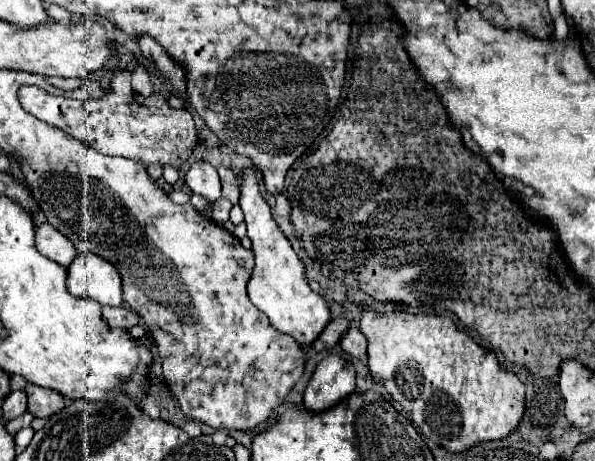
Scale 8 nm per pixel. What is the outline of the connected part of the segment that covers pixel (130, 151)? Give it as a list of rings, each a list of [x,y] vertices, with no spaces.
[[[129,69],[115,71],[109,91],[99,99],[75,101],[50,95],[37,86],[23,85],[19,89],[19,101],[31,115],[51,123],[53,127],[59,127],[61,131],[67,131],[67,135],[83,141],[91,149],[103,155],[127,157],[139,161],[141,165],[157,163],[161,167],[171,165],[173,169],[181,169],[197,145],[197,131],[191,113],[169,107],[165,97],[159,93],[143,97],[133,91]]]

